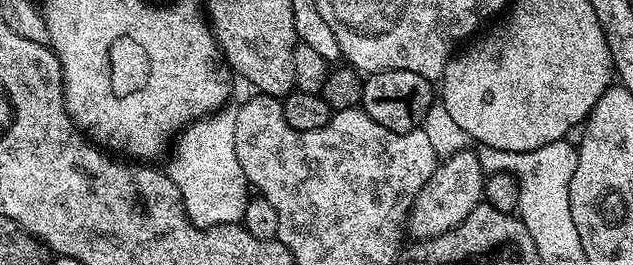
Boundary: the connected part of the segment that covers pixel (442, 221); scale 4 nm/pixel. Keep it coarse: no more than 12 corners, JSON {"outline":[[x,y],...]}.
{"outline":[[474,149],[446,155],[411,207],[416,239],[457,228],[484,201]]}

